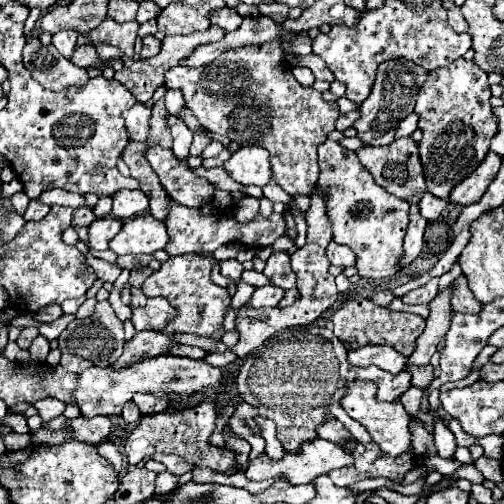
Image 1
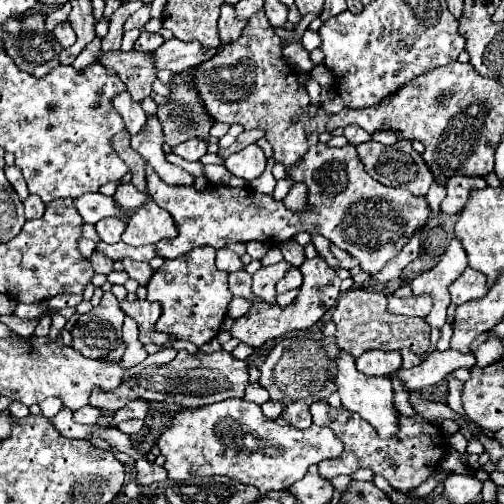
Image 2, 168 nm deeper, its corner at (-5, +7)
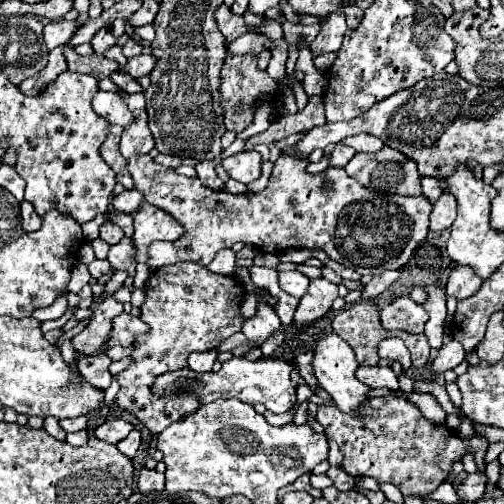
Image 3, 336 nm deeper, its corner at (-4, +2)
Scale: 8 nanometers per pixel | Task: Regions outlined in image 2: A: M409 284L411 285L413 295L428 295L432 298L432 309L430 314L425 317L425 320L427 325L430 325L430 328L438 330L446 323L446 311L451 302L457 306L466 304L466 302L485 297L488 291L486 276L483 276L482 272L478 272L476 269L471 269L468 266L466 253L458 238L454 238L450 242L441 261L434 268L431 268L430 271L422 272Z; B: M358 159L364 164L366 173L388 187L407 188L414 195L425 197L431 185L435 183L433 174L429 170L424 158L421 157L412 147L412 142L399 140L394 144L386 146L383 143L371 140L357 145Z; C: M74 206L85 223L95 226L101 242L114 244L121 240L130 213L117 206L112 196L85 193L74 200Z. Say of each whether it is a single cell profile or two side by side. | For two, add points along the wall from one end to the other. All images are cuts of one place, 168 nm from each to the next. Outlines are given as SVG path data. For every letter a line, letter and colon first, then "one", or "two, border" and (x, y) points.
A: two, border (467, 265), (448, 287), (451, 301)
B: one
C: two, border (126, 223), (116, 216), (106, 216), (94, 225)

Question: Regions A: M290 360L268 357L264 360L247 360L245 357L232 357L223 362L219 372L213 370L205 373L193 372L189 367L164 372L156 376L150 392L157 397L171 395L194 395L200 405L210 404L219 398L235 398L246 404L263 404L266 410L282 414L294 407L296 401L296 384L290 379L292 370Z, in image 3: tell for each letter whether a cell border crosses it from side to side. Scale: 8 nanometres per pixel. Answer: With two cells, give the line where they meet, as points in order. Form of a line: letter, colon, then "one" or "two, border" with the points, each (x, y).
A: one

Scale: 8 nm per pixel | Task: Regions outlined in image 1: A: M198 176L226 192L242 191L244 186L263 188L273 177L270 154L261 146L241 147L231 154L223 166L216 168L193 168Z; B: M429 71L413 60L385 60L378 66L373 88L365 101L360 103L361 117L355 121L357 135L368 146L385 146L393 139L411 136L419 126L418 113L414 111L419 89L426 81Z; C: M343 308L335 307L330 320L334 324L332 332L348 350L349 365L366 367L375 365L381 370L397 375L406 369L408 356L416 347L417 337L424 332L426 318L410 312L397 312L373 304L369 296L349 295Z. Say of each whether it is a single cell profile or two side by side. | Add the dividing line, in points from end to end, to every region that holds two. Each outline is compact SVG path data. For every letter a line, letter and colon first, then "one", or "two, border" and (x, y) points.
A: two, border (223, 166), (224, 170), (233, 179), (244, 185)
B: two, border (414, 111), (398, 124), (394, 134), (395, 138)
C: two, border (348, 351), (365, 344), (387, 343), (407, 356)

